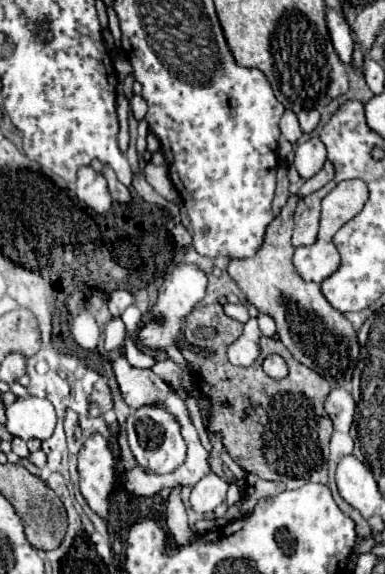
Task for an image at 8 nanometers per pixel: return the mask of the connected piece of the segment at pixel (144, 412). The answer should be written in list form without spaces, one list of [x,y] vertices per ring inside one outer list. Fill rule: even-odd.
[[[143,406],[137,408],[129,418],[127,418],[127,436],[129,436],[129,448],[139,462],[139,466],[147,472],[153,474],[165,474],[177,470],[185,462],[185,452],[187,446],[181,438],[179,424],[177,420],[163,410],[163,406]]]

